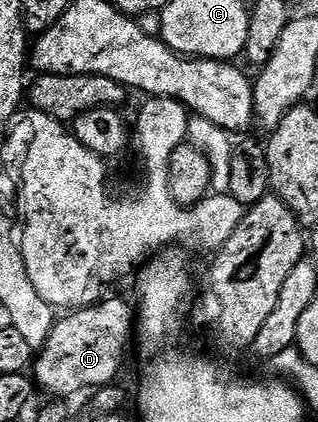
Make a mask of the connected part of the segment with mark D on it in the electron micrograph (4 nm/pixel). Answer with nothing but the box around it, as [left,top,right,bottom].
[33,298,137,397]

